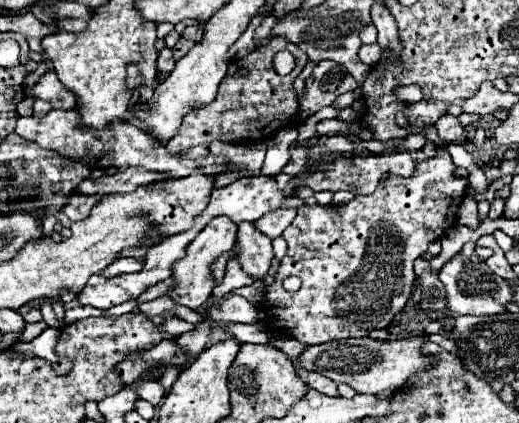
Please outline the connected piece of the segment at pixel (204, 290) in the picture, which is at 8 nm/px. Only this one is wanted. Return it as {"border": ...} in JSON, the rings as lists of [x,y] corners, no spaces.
{"border":[[[214,217],[204,231],[200,231],[196,235],[194,241],[190,241],[190,245],[186,247],[186,255],[182,259],[178,259],[178,263],[174,263],[172,267],[172,279],[174,279],[174,289],[170,289],[166,295],[178,303],[178,305],[186,305],[190,309],[198,309],[212,293],[214,289],[214,279],[210,273],[210,263],[224,251],[230,251],[236,243],[236,225],[228,219],[228,217]]]}

